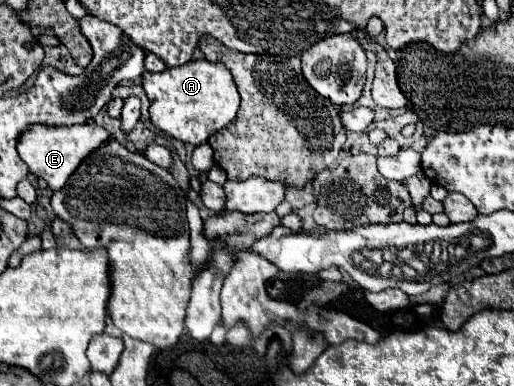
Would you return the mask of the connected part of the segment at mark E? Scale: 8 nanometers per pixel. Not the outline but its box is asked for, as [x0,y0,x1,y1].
[18,121,110,191]

